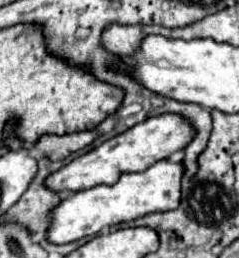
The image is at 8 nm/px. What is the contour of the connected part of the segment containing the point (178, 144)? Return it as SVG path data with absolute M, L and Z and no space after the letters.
M181 114L151 116L145 122L129 128L127 132L117 134L111 140L99 144L97 148L85 152L83 156L71 160L67 166L63 166L55 174L51 174L45 180L45 184L47 184L47 188L51 188L55 192L69 192L69 190L79 192L79 190L87 190L87 188L93 188L99 184L115 184L121 174L141 172L141 170L149 168L151 164L169 158L177 150L183 150L193 138L195 138L195 126L191 124L189 118L185 118Z

